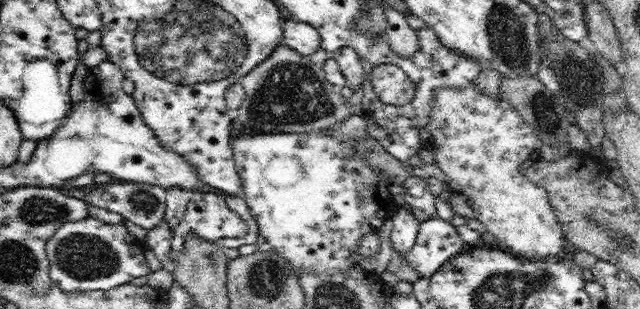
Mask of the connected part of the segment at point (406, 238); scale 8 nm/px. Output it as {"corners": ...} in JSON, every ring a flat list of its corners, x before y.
{"corners":[[406,206,397,208,398,213,392,217,391,246,393,251,399,251,399,254,404,256,408,249,414,247,421,223]]}

